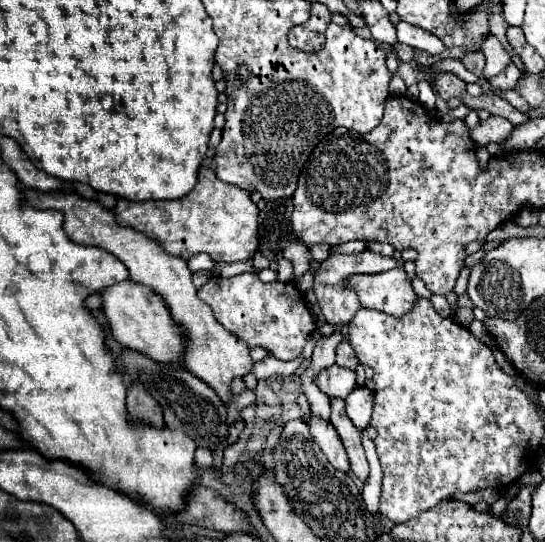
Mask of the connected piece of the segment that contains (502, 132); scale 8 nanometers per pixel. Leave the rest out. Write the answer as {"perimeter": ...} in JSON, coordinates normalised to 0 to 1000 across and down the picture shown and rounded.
{"perimeter":[[[903,212],[895,223],[884,223],[873,238],[862,238],[862,253],[873,268],[892,268],[899,260],[921,264],[939,249],[939,242],[943,242],[943,231],[936,223]]]}

